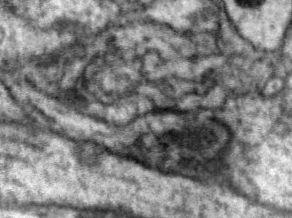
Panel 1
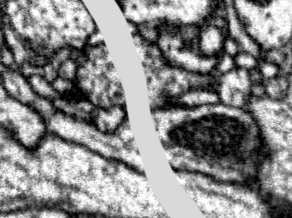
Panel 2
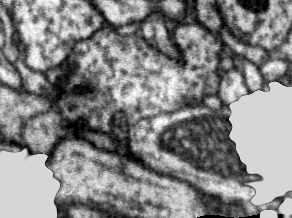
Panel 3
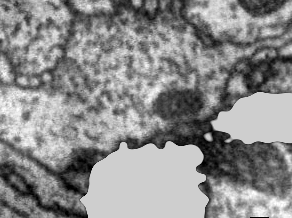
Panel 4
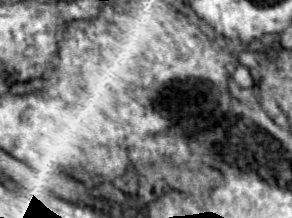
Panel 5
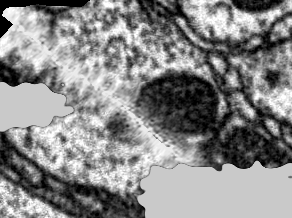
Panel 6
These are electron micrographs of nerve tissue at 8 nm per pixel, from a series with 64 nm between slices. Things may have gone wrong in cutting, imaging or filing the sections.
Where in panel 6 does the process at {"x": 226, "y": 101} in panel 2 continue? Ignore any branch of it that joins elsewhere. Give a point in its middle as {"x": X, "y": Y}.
{"x": 232, "y": 81}

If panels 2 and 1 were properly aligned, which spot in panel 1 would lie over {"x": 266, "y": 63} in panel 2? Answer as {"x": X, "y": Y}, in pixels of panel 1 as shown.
{"x": 262, "y": 64}

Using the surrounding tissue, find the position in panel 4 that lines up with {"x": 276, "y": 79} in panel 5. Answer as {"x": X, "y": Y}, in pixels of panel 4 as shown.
{"x": 272, "y": 86}

